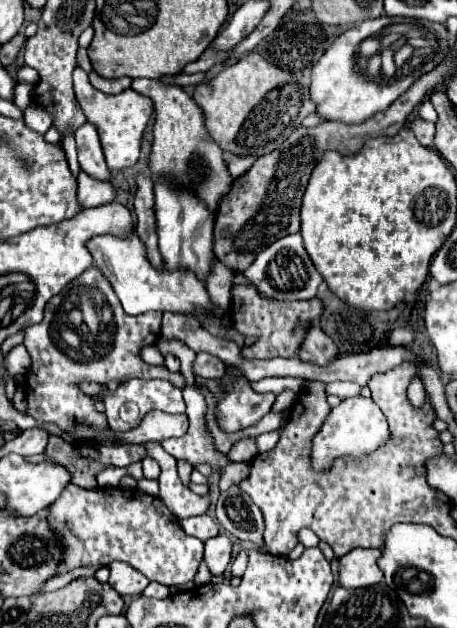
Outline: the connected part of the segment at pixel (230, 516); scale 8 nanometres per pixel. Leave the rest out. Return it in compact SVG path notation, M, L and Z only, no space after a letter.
M232 484L226 492L220 492L216 502L216 518L230 536L238 540L252 540L258 546L264 542L262 512L238 484Z

